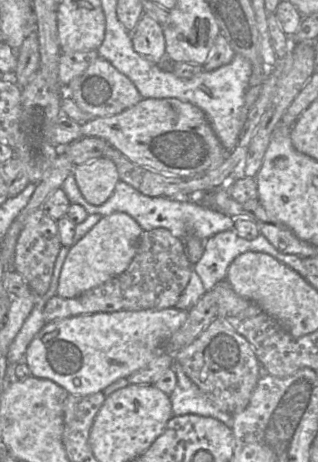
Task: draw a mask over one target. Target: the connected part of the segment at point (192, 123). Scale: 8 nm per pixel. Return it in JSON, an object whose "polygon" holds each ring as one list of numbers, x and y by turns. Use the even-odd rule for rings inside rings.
{"polygon":[[142,98,119,114,80,124,83,137,102,138,131,162,165,175,194,175,215,168,227,152,205,113,178,98]]}

